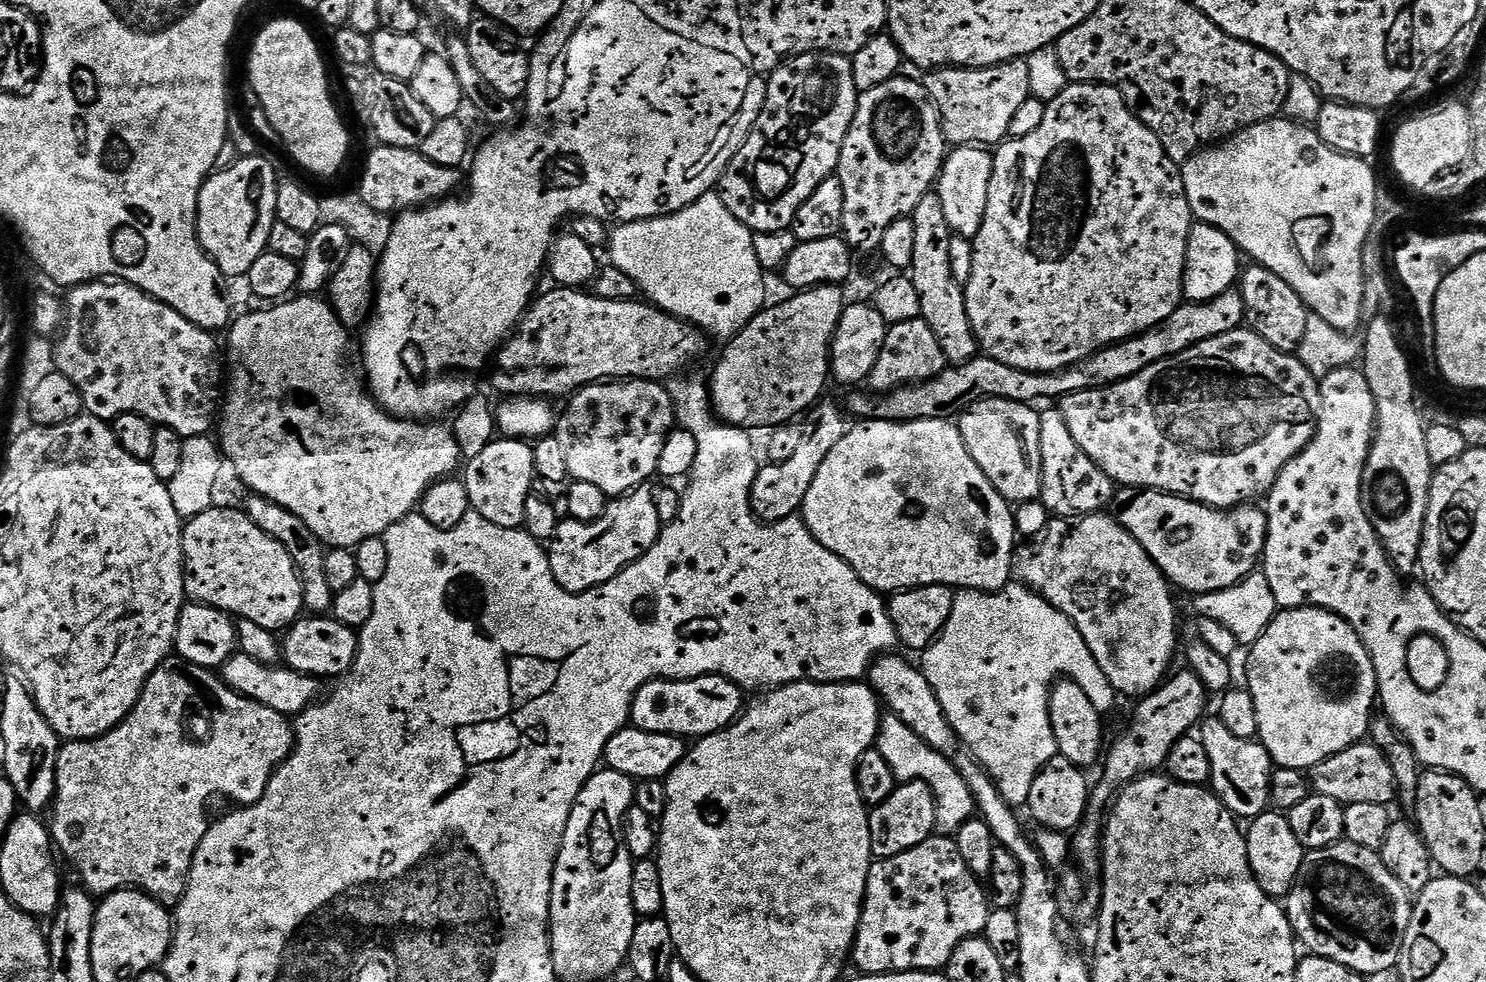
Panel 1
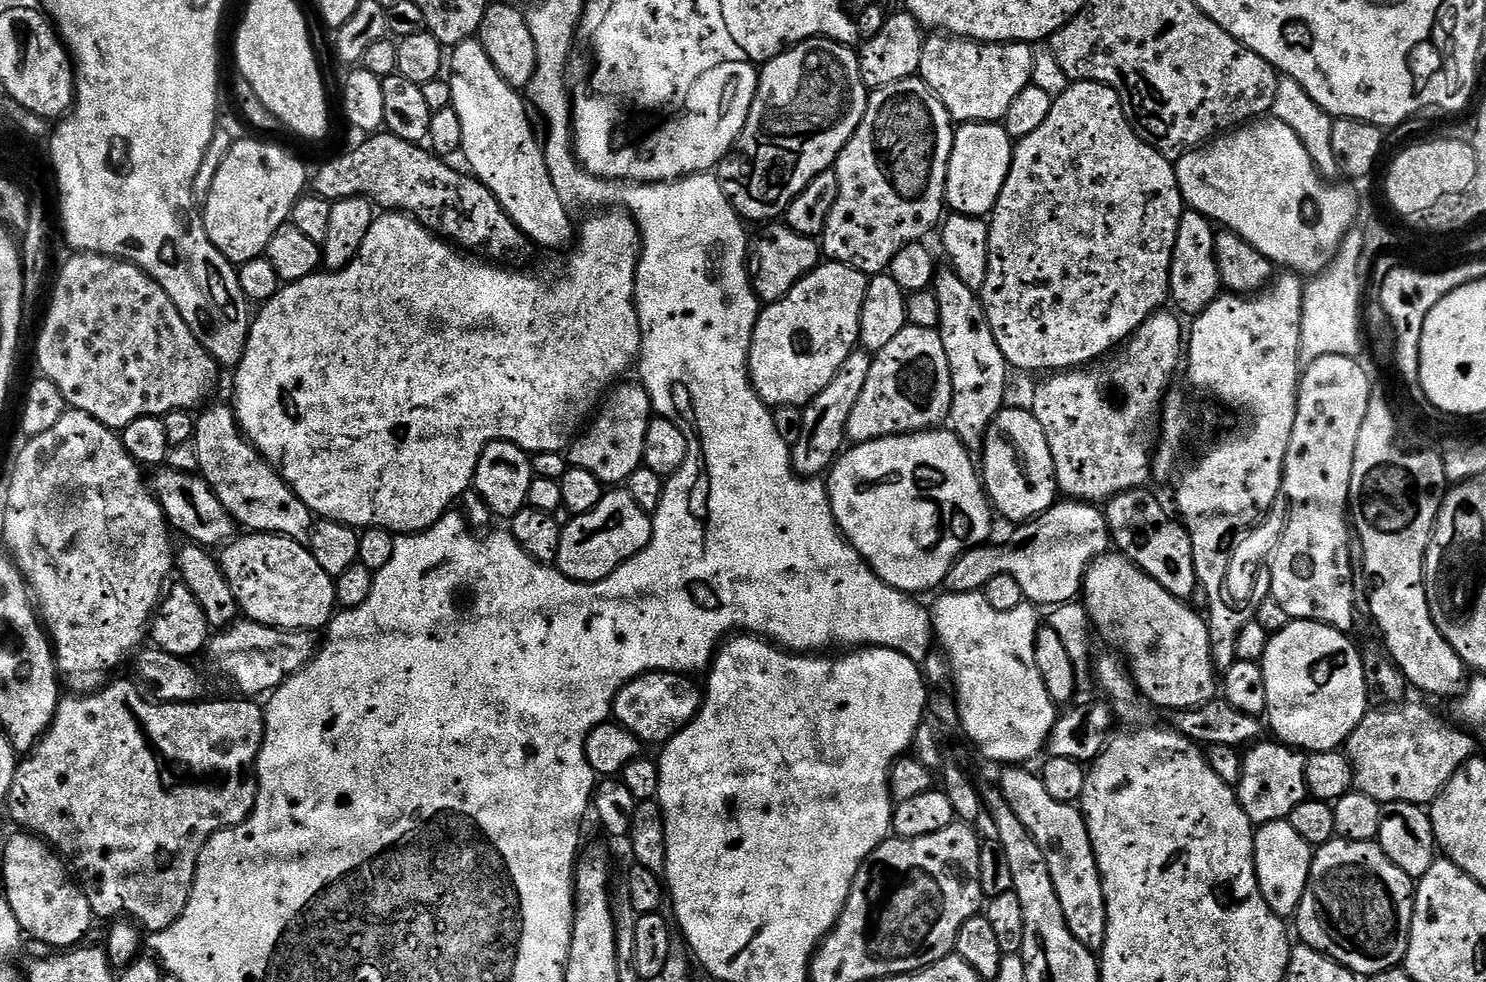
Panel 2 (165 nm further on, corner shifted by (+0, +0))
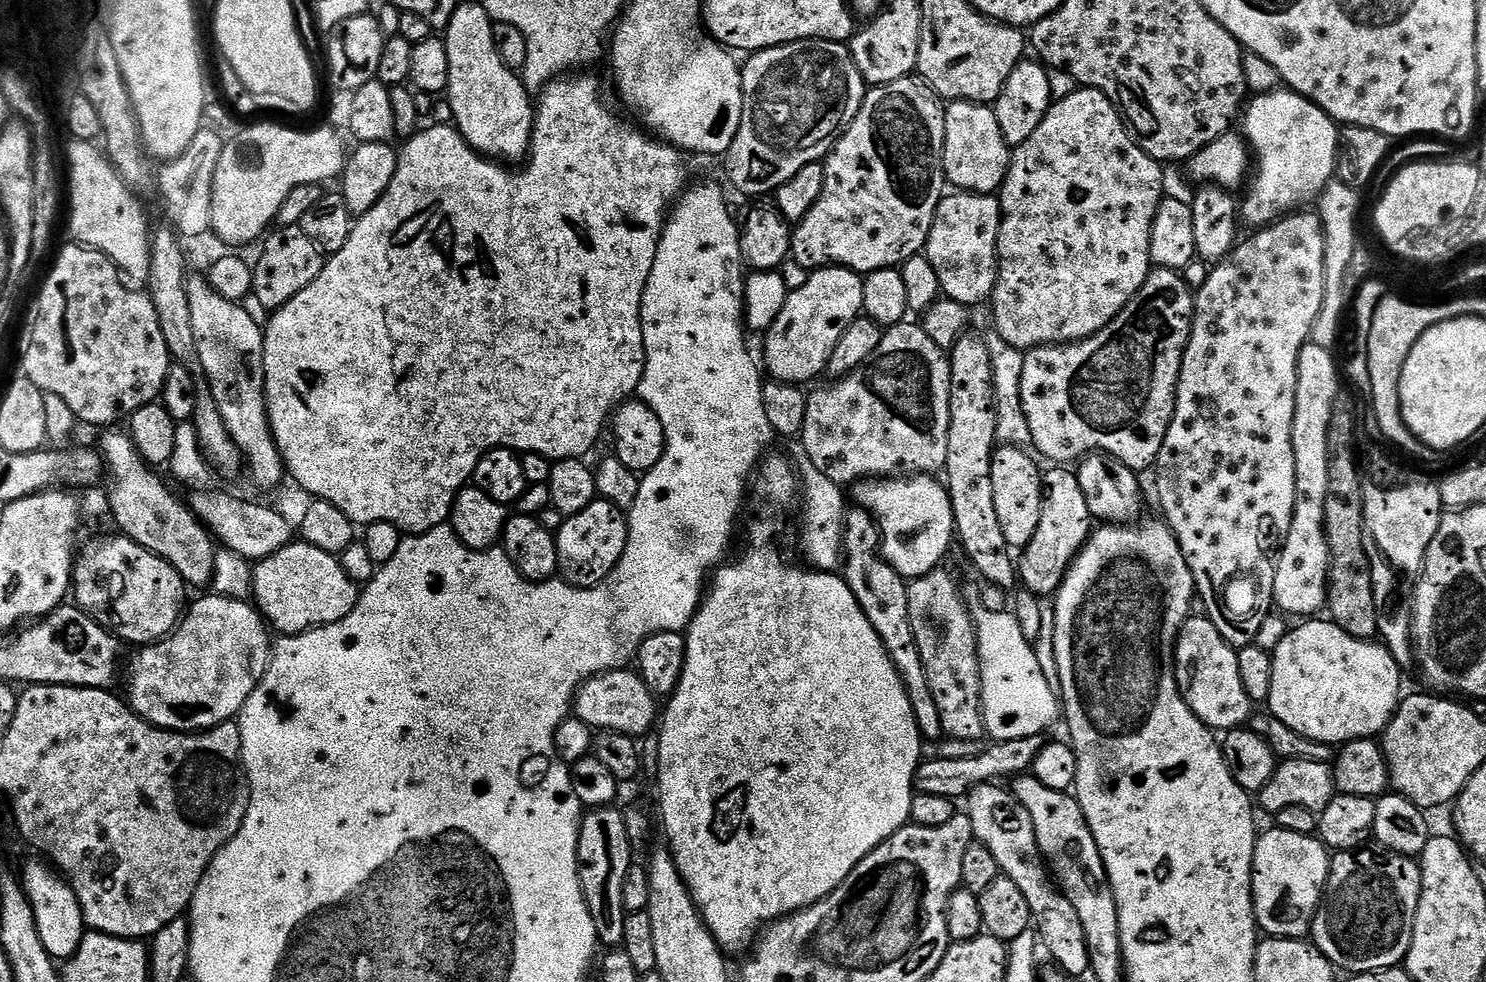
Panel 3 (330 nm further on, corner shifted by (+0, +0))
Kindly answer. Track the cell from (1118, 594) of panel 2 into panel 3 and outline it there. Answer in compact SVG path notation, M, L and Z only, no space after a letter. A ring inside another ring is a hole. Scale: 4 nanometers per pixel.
M1193 615L1180 631L1176 643L1176 681L1186 706L1194 710L1196 717L1207 728L1238 728L1247 725L1253 715L1254 705L1242 687L1236 654L1237 649L1228 644L1222 634L1218 634L1214 622L1207 615Z

